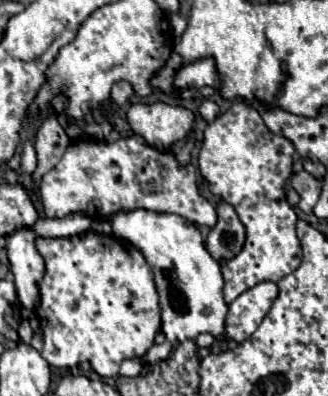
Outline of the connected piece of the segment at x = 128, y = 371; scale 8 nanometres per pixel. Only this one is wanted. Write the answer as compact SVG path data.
M139 358L124 360L120 366L119 374L125 377L134 377L142 371L142 362Z

